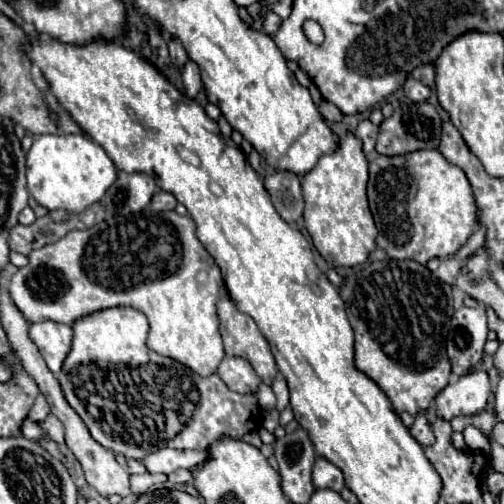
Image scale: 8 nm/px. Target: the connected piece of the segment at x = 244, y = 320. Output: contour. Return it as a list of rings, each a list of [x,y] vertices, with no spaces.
[[[222,288],[218,300],[218,316],[220,316],[220,334],[224,338],[226,356],[240,356],[252,364],[256,374],[264,384],[272,384],[278,374],[276,360],[270,352],[266,338],[260,334],[256,322],[242,314],[228,292]]]

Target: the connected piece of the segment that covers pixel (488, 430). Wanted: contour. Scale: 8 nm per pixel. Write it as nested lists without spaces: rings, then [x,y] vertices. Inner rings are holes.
[[[482,412],[482,414],[476,414],[476,416],[466,416],[466,418],[452,418],[452,430],[458,432],[458,422],[464,422],[464,426],[472,424],[476,428],[480,428],[486,436],[492,436],[492,426],[496,424],[496,416],[494,414],[488,414],[488,412]]]

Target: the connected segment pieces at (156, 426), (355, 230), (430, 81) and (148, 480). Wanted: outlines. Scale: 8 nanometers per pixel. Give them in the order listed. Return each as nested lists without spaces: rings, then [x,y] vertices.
[[[108,308],[74,322],[72,328],[72,350],[64,360],[58,382],[68,404],[84,420],[92,438],[104,448],[126,458],[144,460],[152,450],[164,446],[176,450],[204,450],[220,438],[242,438],[246,432],[260,428],[262,412],[254,394],[232,392],[216,374],[202,378],[184,364],[172,364],[172,360],[150,352],[146,346],[148,320],[142,312],[134,308]]]
[[[348,132],[344,140],[340,140],[338,150],[330,156],[322,156],[318,160],[318,164],[302,176],[302,194],[304,194],[304,224],[306,230],[312,238],[312,244],[316,246],[316,250],[322,254],[322,258],[326,260],[326,264],[330,268],[352,268],[358,266],[362,262],[368,260],[368,254],[376,248],[374,240],[376,240],[376,226],[374,226],[374,218],[370,214],[368,208],[368,198],[366,198],[366,182],[368,182],[368,160],[362,152],[360,140]]]
[[[418,66],[414,72],[412,72],[412,76],[416,78],[416,80],[420,80],[420,82],[424,82],[426,86],[434,86],[434,68],[432,66]]]
[[[132,474],[130,476],[130,486],[132,486],[134,494],[144,494],[158,482],[166,482],[166,476],[162,476],[162,474],[144,474],[144,476]]]

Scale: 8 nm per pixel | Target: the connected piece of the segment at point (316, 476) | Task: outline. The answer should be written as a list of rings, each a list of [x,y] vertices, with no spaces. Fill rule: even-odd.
[[[318,456],[314,462],[312,482],[314,482],[314,488],[318,488],[318,490],[330,488],[330,490],[340,492],[344,488],[344,476],[342,476],[340,468],[336,468],[332,462],[328,462],[322,456]]]

